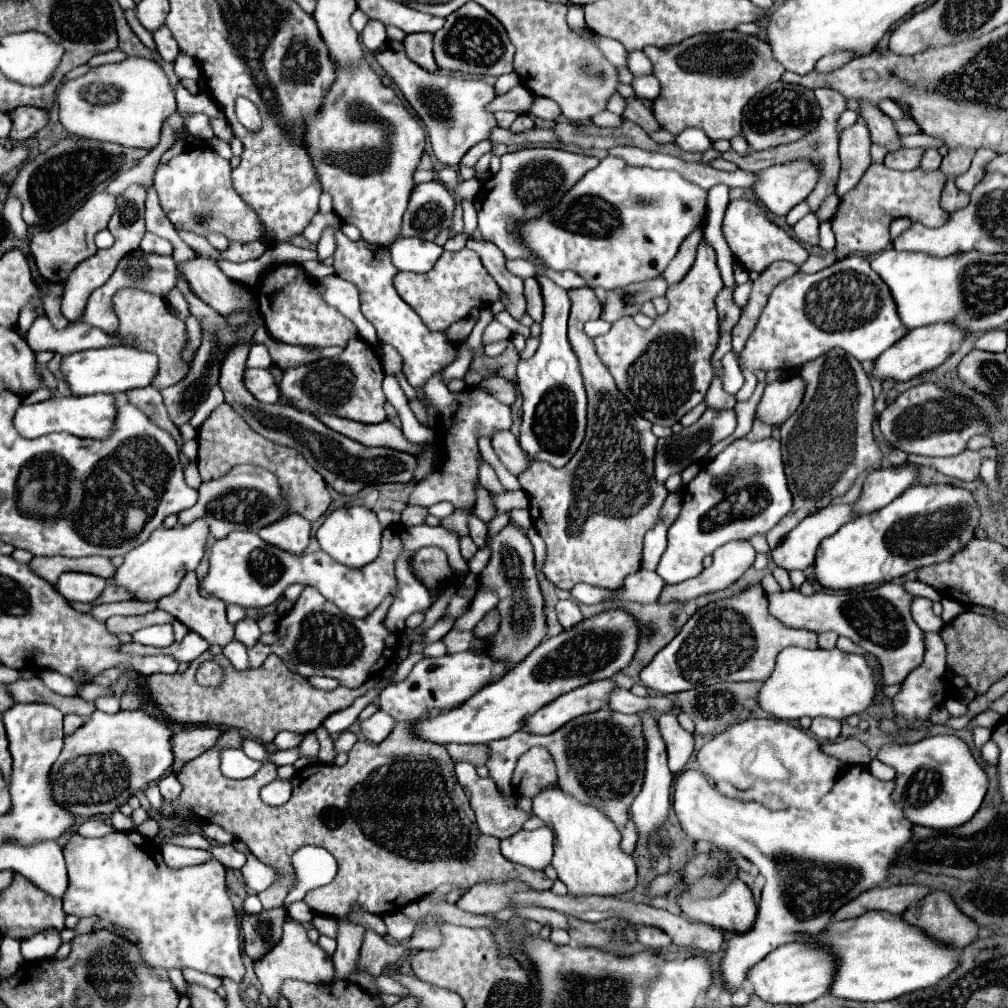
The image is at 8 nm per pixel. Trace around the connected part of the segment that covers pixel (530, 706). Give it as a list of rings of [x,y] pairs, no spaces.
[[[607,610],[593,618],[585,618],[571,630],[543,640],[523,662],[511,668],[501,680],[487,684],[471,700],[459,708],[429,716],[413,724],[411,732],[435,744],[487,744],[507,738],[523,728],[525,720],[543,704],[585,686],[595,680],[605,680],[623,670],[637,650],[637,624],[623,610]]]

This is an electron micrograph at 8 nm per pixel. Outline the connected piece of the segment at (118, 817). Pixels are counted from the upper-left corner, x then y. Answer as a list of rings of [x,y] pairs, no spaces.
[[[116,810],[111,816],[113,827],[119,832],[130,832],[135,830],[132,818],[125,816],[120,810]]]

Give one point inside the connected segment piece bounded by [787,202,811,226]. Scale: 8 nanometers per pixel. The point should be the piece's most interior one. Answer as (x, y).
(800, 210)

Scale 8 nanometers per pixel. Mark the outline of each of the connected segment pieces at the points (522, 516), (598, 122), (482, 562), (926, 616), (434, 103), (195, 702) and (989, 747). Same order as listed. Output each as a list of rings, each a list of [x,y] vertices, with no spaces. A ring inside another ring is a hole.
[[[513,510],[511,512],[511,522],[517,524],[519,528],[527,530],[533,522],[531,522],[531,516],[529,516],[529,510]]]
[[[605,110],[595,115],[592,119],[596,126],[601,128],[617,128],[622,123],[622,118]]]
[[[489,546],[487,548],[483,548],[483,550],[479,550],[467,564],[469,564],[469,570],[473,572],[473,574],[481,574],[483,572],[483,568],[487,566],[487,562],[489,562],[489,556],[491,556],[491,550],[489,550]]]
[[[915,598],[911,604],[911,614],[923,632],[939,632],[945,626],[941,616],[933,614],[931,600],[927,598]]]
[[[391,40],[385,44],[385,48],[381,48],[381,50],[375,52],[375,58],[377,58],[379,66],[383,68],[383,72],[403,92],[405,100],[413,106],[413,110],[417,112],[417,116],[425,122],[427,134],[429,134],[429,140],[431,140],[431,146],[433,146],[433,152],[435,152],[435,156],[437,156],[437,160],[441,164],[445,164],[445,166],[457,166],[459,160],[463,158],[463,154],[471,146],[475,146],[477,142],[487,140],[489,134],[491,134],[491,130],[497,126],[495,116],[491,112],[485,112],[485,106],[495,98],[495,92],[493,92],[494,86],[486,81],[487,77],[463,74],[461,72],[454,72],[453,74],[447,74],[447,72],[429,74],[429,72],[425,72],[423,68],[419,68],[415,62],[411,62],[405,56],[405,50],[403,50],[401,42],[391,42]]]
[[[203,652],[197,660],[193,660],[189,664],[189,668],[185,672],[175,672],[175,674],[153,674],[149,678],[143,680],[145,686],[147,686],[147,692],[149,692],[149,700],[163,712],[165,718],[173,720],[173,722],[179,722],[179,724],[217,724],[217,726],[225,726],[225,728],[237,728],[237,730],[245,730],[249,736],[253,736],[255,740],[259,742],[273,742],[273,738],[277,736],[277,732],[281,730],[287,730],[287,732],[295,732],[295,734],[307,734],[307,732],[313,732],[317,730],[323,720],[337,712],[337,710],[343,710],[347,708],[357,696],[365,694],[369,688],[373,688],[379,680],[371,678],[367,680],[363,686],[351,690],[351,688],[335,688],[335,690],[315,690],[307,678],[299,676],[299,674],[293,674],[287,670],[287,666],[277,658],[277,656],[269,656],[261,668],[257,670],[235,670],[231,666],[231,662],[223,656],[223,654],[211,654],[211,652]],[[205,660],[215,660],[219,662],[221,666],[225,666],[225,676],[227,680],[223,680],[223,686],[219,688],[203,688],[203,686],[197,686],[195,682],[195,670],[201,662]]]
[[[989,740],[987,743],[985,743],[981,748],[982,760],[985,760],[985,762],[990,765],[997,764],[999,757],[999,749],[996,747],[997,745],[992,740]]]

